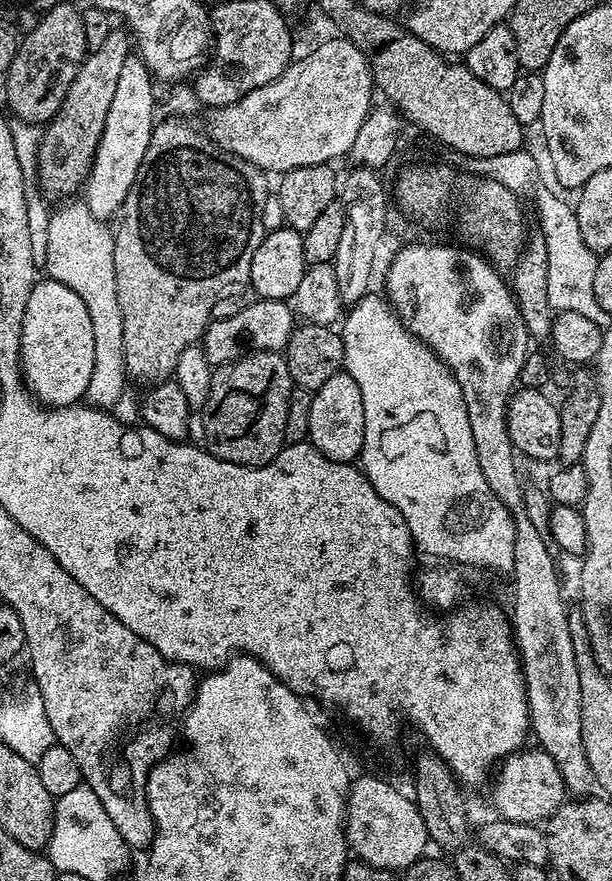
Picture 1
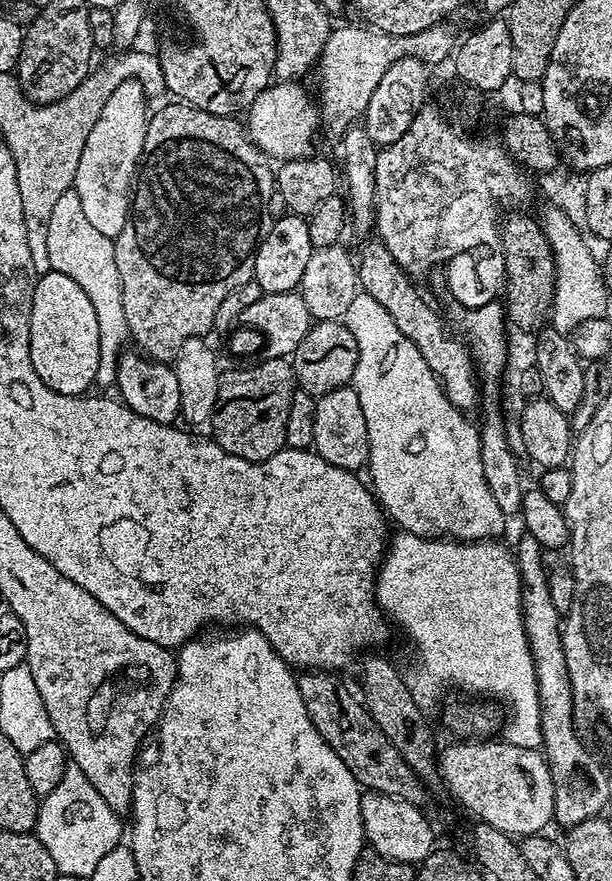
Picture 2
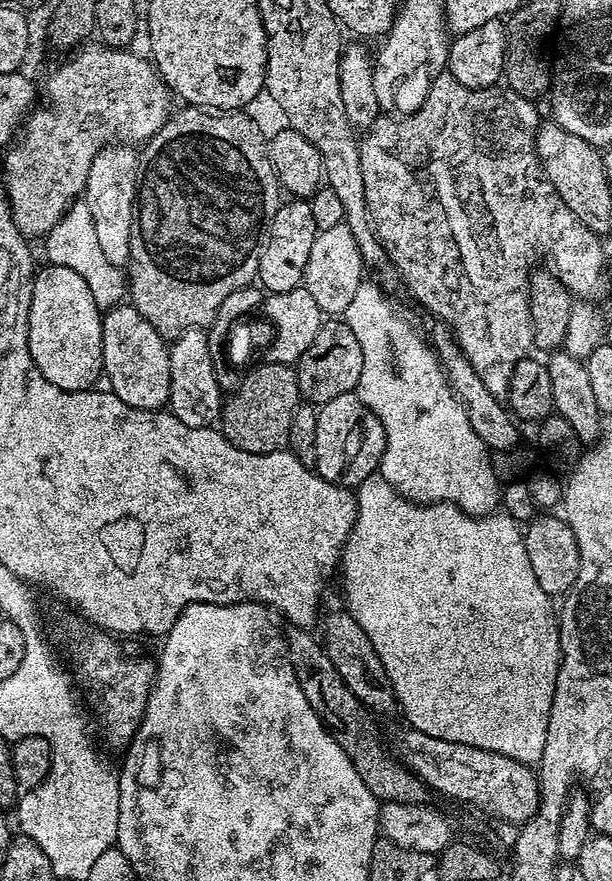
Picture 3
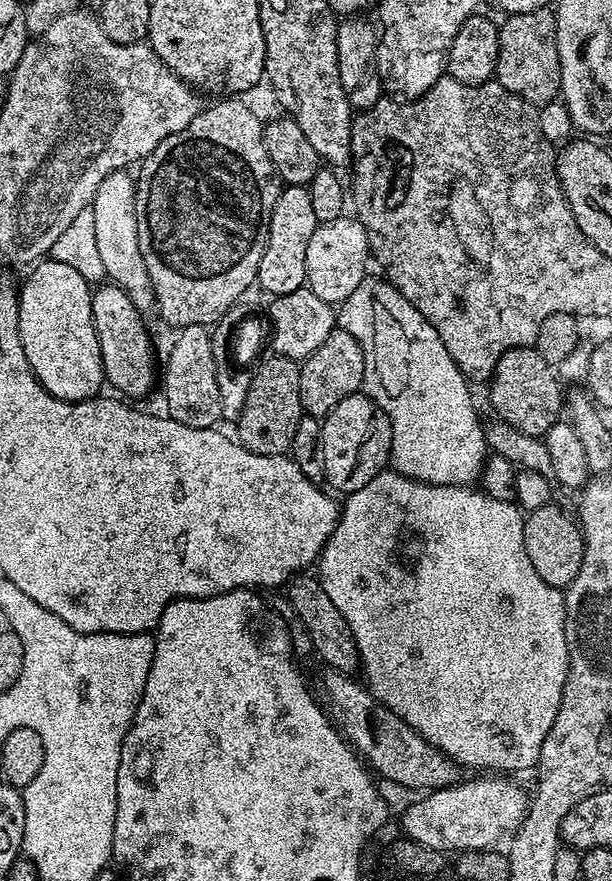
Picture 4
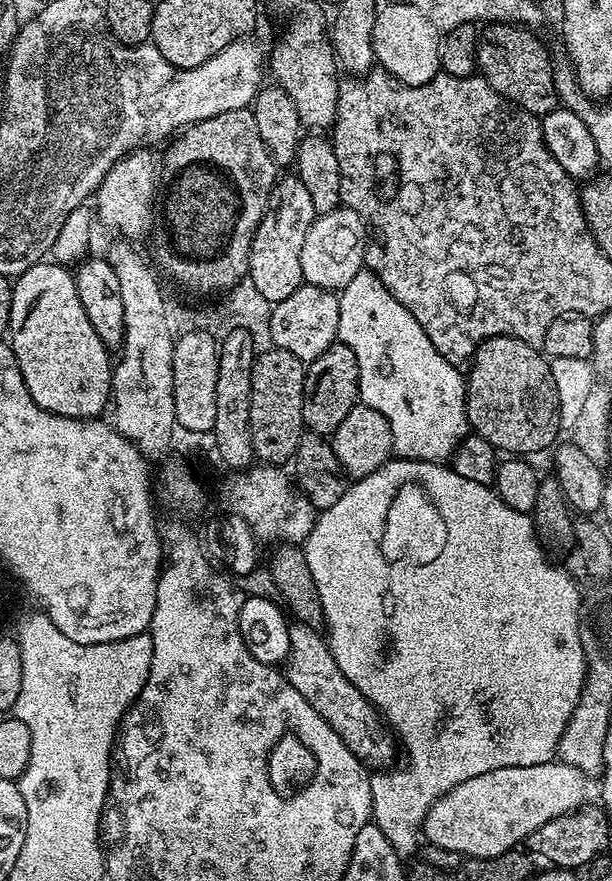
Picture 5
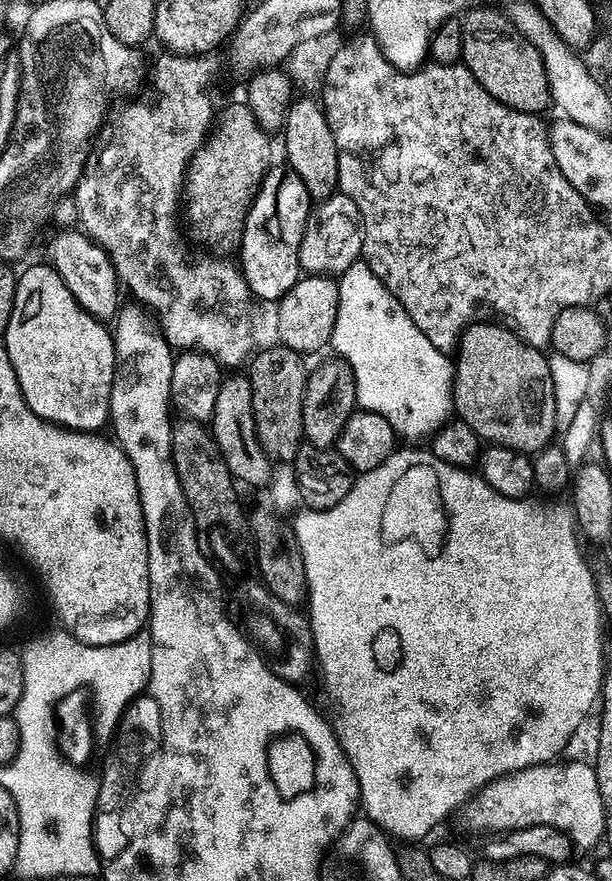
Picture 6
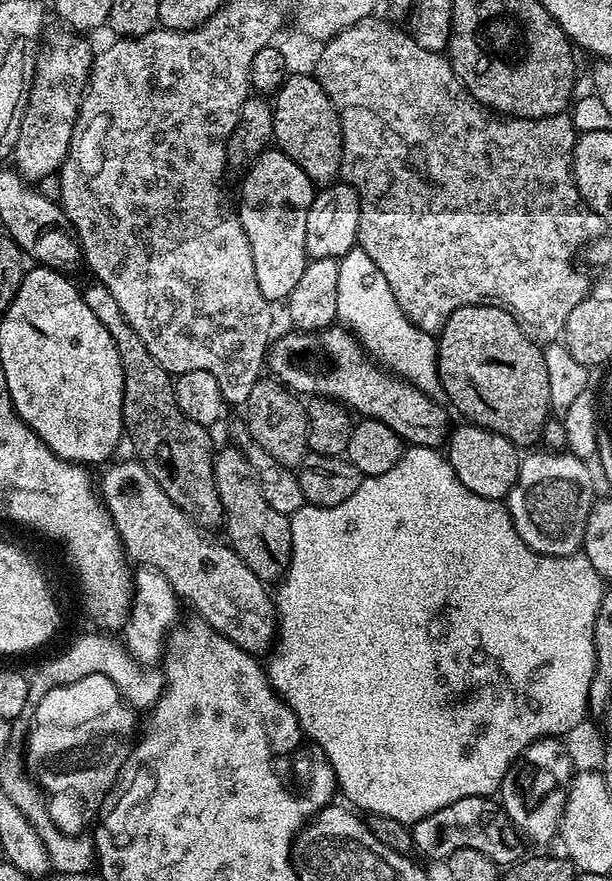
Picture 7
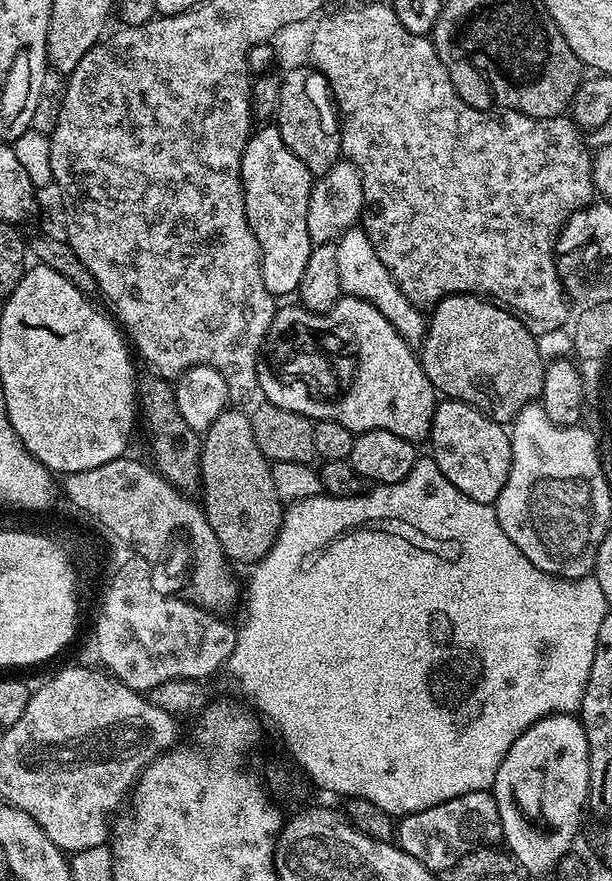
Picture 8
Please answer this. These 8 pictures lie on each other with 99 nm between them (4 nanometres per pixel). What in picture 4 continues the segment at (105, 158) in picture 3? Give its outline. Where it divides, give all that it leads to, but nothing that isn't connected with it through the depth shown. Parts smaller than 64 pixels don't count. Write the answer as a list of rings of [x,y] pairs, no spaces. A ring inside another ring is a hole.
[[[124,170],[112,172],[106,178],[102,178],[102,184],[94,194],[90,207],[94,212],[94,239],[98,244],[99,257],[105,266],[105,277],[111,283],[117,284],[134,302],[134,306],[141,314],[153,311],[156,303],[156,295],[150,282],[150,274],[146,274],[146,266],[142,262],[142,250],[138,250],[138,214],[136,213],[136,180],[128,177]]]

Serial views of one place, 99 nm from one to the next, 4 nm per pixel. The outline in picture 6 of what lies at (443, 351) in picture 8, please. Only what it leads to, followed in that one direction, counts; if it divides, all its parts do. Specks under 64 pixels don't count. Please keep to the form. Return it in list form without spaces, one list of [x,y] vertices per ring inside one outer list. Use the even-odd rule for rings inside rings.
[[[477,322],[461,334],[454,349],[452,406],[481,441],[498,448],[535,454],[557,435],[548,356],[499,322]]]

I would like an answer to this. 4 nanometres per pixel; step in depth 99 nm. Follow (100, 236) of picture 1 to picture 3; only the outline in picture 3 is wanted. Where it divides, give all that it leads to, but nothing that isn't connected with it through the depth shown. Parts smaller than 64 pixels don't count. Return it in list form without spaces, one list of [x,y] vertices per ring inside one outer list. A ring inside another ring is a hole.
[[[81,198],[68,208],[66,214],[56,223],[45,237],[47,261],[58,266],[65,266],[82,278],[86,286],[90,286],[90,295],[94,302],[101,308],[107,310],[115,308],[126,296],[126,276],[118,269],[99,245],[98,234],[95,233],[94,222],[90,215],[87,200]]]

